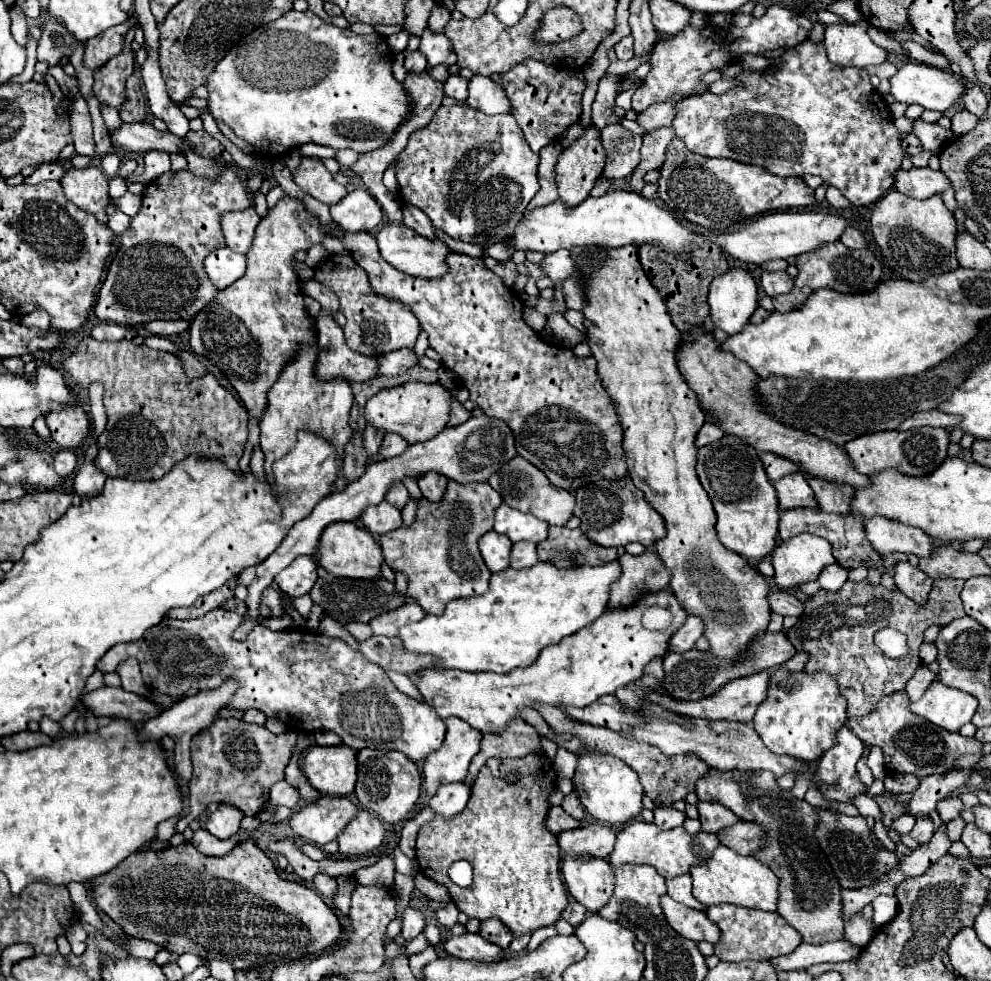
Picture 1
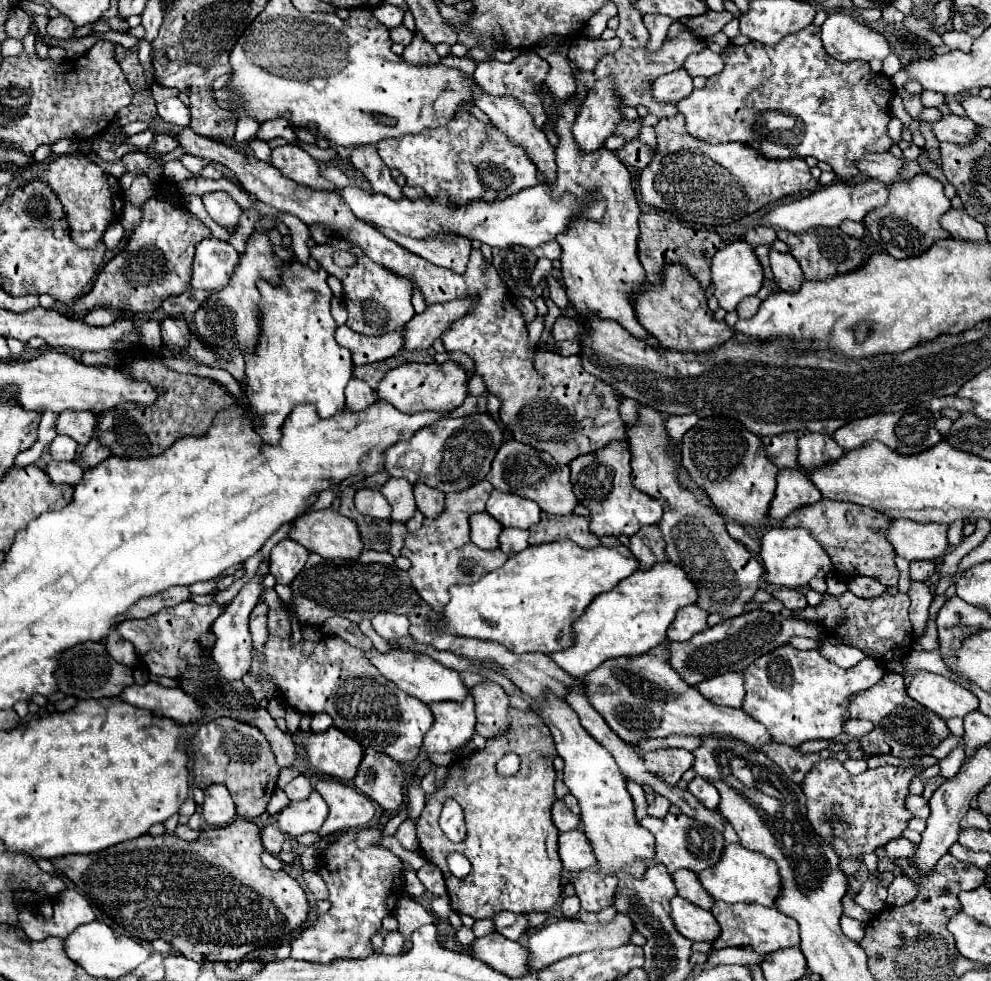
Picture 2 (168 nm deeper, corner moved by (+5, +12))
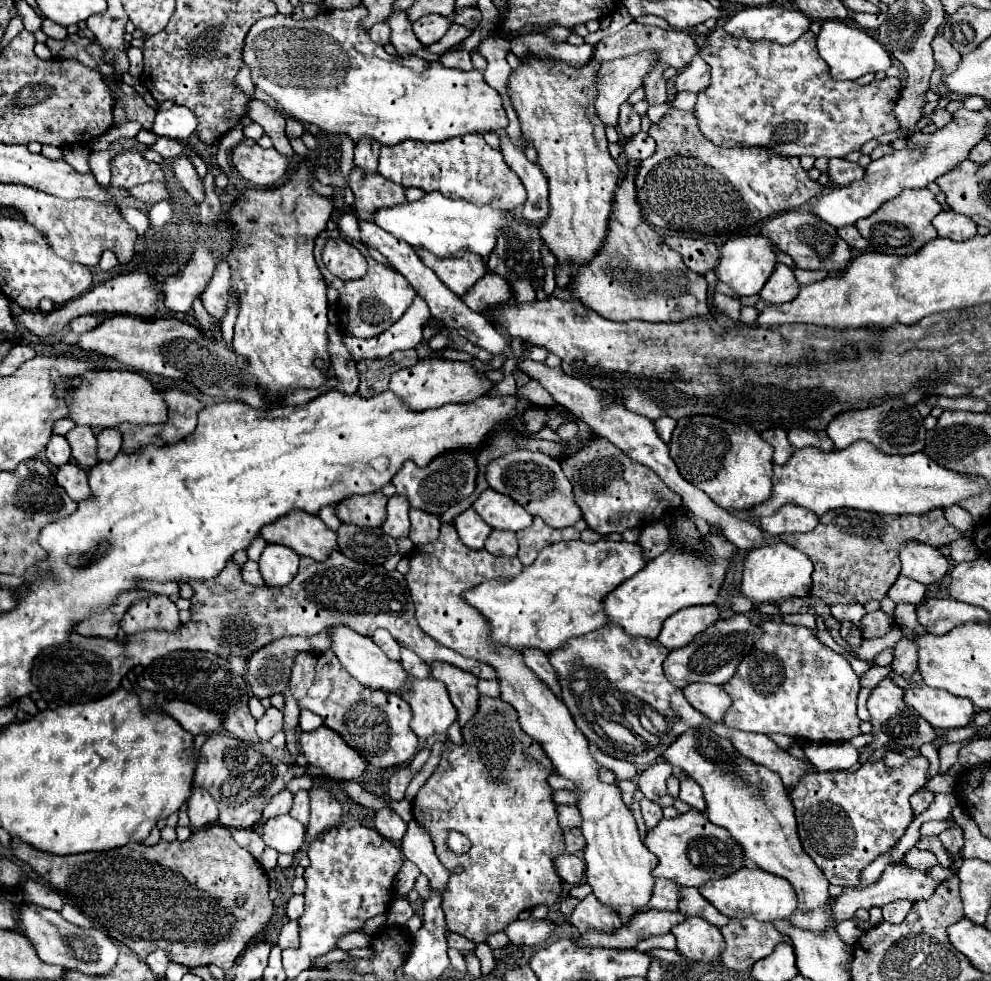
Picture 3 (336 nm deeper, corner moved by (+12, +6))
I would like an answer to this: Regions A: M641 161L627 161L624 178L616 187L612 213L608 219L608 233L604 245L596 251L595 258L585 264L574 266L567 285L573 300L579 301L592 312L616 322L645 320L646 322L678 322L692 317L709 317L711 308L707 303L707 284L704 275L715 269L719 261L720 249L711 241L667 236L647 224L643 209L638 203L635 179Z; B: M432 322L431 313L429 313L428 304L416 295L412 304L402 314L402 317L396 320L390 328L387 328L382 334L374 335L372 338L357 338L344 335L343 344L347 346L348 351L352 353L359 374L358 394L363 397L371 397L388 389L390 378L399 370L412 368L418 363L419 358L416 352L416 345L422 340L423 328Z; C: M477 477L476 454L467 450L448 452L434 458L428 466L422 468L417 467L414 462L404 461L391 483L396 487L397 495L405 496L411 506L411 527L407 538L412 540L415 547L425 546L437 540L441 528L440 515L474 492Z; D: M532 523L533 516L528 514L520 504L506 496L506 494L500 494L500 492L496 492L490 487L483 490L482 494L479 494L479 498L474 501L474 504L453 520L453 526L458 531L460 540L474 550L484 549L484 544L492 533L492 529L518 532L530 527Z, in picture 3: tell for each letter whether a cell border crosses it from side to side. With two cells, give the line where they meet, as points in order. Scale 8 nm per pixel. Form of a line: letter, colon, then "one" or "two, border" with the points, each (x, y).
A: two, border (662, 236), (663, 241), (679, 254), (682, 261), (690, 269), (703, 275)
B: two, border (415, 349), (395, 350), (383, 357), (365, 358), (357, 363)
C: two, border (411, 509), (434, 513), (439, 517)
D: two, border (471, 506), (481, 517), (492, 528)

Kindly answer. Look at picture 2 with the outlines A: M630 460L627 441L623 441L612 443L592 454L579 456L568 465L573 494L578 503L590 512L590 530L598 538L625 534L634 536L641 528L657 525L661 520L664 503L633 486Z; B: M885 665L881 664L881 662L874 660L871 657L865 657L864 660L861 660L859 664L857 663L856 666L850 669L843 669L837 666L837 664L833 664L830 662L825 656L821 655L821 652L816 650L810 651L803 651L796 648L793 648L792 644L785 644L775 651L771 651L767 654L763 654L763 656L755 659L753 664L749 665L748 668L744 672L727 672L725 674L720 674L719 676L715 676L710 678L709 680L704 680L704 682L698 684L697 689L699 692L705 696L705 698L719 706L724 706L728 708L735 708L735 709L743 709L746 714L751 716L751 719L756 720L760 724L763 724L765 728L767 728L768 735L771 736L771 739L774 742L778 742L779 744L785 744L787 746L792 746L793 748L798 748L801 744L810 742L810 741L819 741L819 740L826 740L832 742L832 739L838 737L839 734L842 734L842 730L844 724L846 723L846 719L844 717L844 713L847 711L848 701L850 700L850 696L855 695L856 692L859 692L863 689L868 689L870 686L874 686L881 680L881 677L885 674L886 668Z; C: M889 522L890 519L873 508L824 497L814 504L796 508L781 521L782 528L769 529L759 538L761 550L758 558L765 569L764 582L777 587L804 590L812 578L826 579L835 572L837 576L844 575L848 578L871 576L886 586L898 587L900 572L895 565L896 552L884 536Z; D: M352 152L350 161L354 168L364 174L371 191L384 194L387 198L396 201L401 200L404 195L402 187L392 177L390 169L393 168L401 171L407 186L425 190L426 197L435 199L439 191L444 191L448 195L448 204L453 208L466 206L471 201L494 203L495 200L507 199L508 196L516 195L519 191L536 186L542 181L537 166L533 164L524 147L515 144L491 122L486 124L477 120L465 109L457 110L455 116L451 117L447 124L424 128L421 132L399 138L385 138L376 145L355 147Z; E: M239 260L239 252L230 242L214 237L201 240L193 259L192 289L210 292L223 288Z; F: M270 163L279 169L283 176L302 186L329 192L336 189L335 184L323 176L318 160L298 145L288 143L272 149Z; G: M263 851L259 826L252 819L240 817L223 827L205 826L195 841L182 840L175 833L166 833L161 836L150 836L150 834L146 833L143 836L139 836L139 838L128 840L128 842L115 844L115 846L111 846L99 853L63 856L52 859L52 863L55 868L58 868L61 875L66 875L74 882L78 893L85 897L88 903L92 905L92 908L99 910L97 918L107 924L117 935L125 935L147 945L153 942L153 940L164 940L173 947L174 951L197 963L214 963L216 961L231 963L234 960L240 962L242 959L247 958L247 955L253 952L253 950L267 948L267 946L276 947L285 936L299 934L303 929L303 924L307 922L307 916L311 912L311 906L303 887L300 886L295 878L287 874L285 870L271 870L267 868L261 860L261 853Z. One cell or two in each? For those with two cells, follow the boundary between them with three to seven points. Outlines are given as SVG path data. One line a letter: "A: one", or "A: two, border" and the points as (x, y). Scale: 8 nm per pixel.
A: one
B: two, border (744, 672), (745, 693), (741, 705), (742, 708)
C: two, border (782, 528), (806, 527), (830, 558), (833, 571)
D: two, border (376, 145), (376, 151), (380, 159), (390, 168)
E: one
F: one
G: one

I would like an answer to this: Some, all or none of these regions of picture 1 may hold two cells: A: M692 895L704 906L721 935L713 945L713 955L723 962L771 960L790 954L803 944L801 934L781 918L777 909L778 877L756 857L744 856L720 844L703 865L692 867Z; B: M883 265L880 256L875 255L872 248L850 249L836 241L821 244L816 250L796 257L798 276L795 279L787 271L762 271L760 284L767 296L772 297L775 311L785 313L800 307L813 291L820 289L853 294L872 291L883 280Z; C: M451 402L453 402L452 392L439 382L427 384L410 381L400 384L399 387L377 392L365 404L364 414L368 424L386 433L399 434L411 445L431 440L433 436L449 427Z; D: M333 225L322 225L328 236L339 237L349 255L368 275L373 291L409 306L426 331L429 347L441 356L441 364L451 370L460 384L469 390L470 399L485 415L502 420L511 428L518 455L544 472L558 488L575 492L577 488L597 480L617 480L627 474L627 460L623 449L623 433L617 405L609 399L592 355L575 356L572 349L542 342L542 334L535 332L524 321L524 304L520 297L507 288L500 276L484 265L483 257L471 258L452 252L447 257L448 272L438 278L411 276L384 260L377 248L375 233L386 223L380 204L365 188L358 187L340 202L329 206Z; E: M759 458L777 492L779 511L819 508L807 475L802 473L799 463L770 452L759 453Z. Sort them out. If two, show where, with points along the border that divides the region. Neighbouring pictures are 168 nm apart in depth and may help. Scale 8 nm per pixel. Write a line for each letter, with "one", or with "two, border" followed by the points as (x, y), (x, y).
A: two, border (707, 907), (717, 903), (731, 903), (742, 907), (774, 912)
B: two, border (795, 279), (793, 287), (789, 291), (772, 297)
C: one
D: two, border (332, 225), (342, 230), (367, 231), (374, 235)
E: two, border (800, 471), (784, 475), (773, 482)

